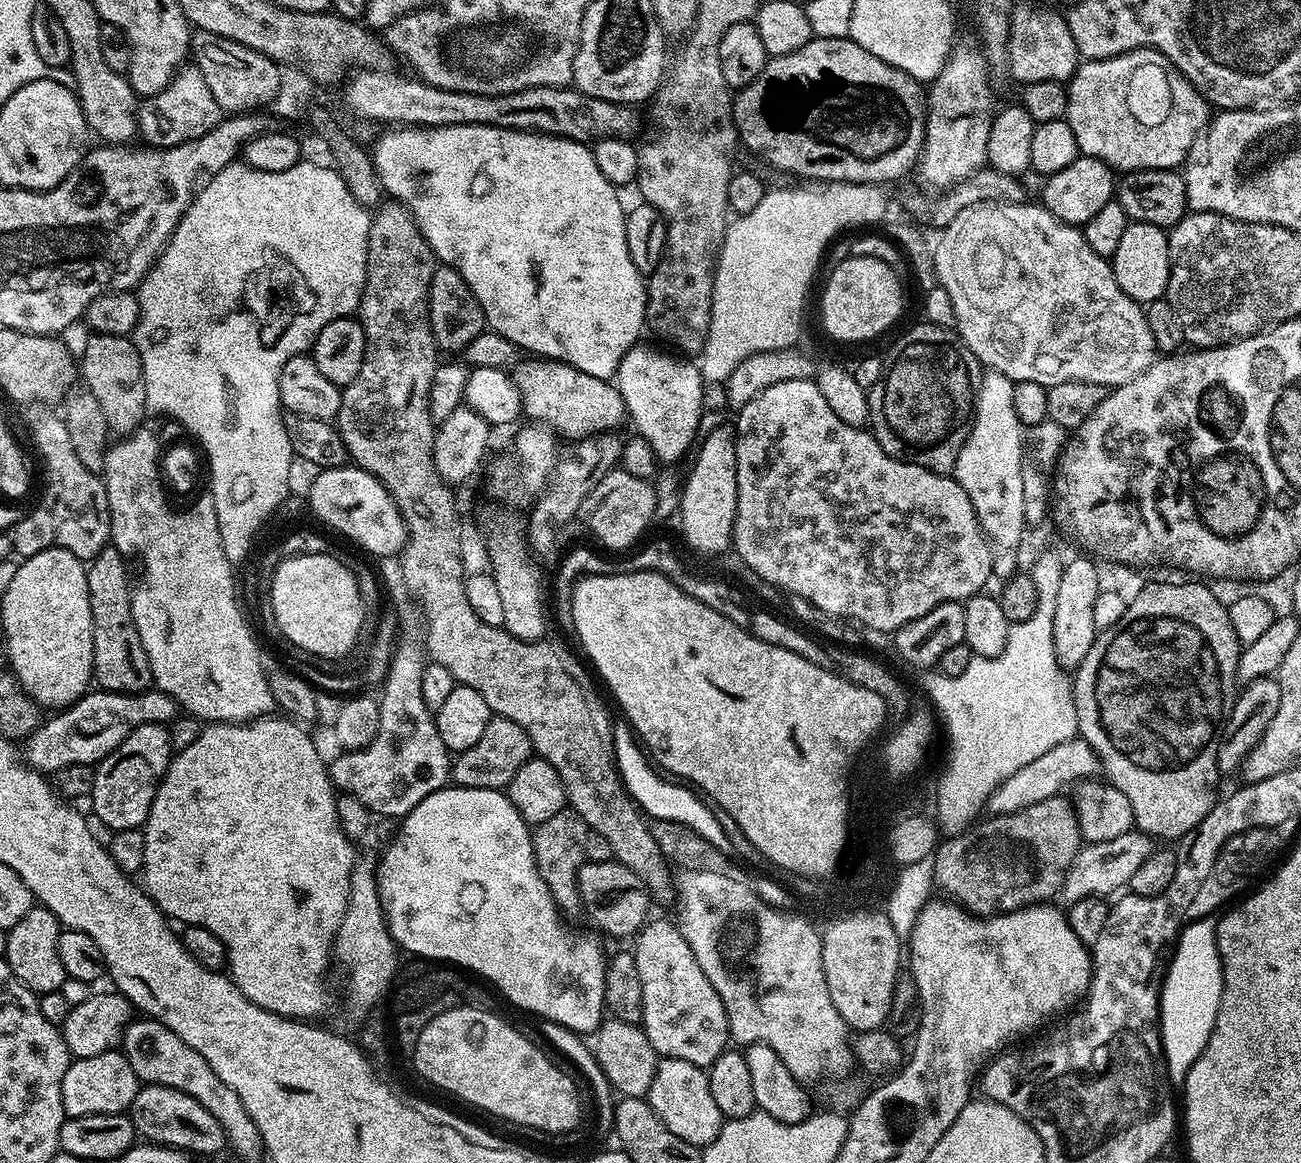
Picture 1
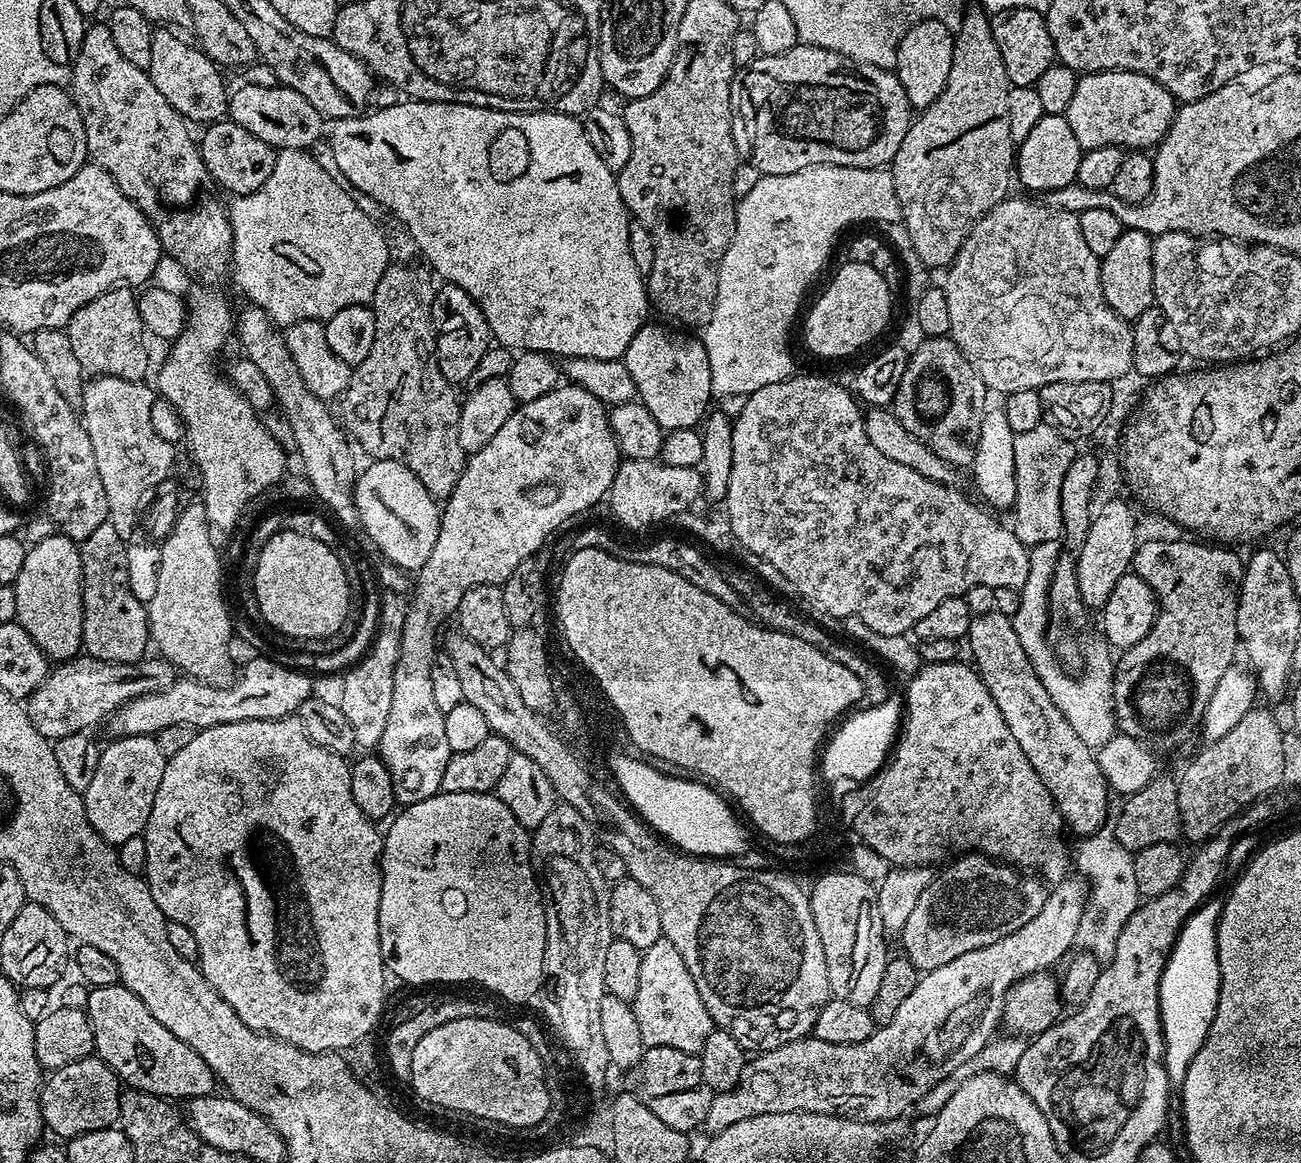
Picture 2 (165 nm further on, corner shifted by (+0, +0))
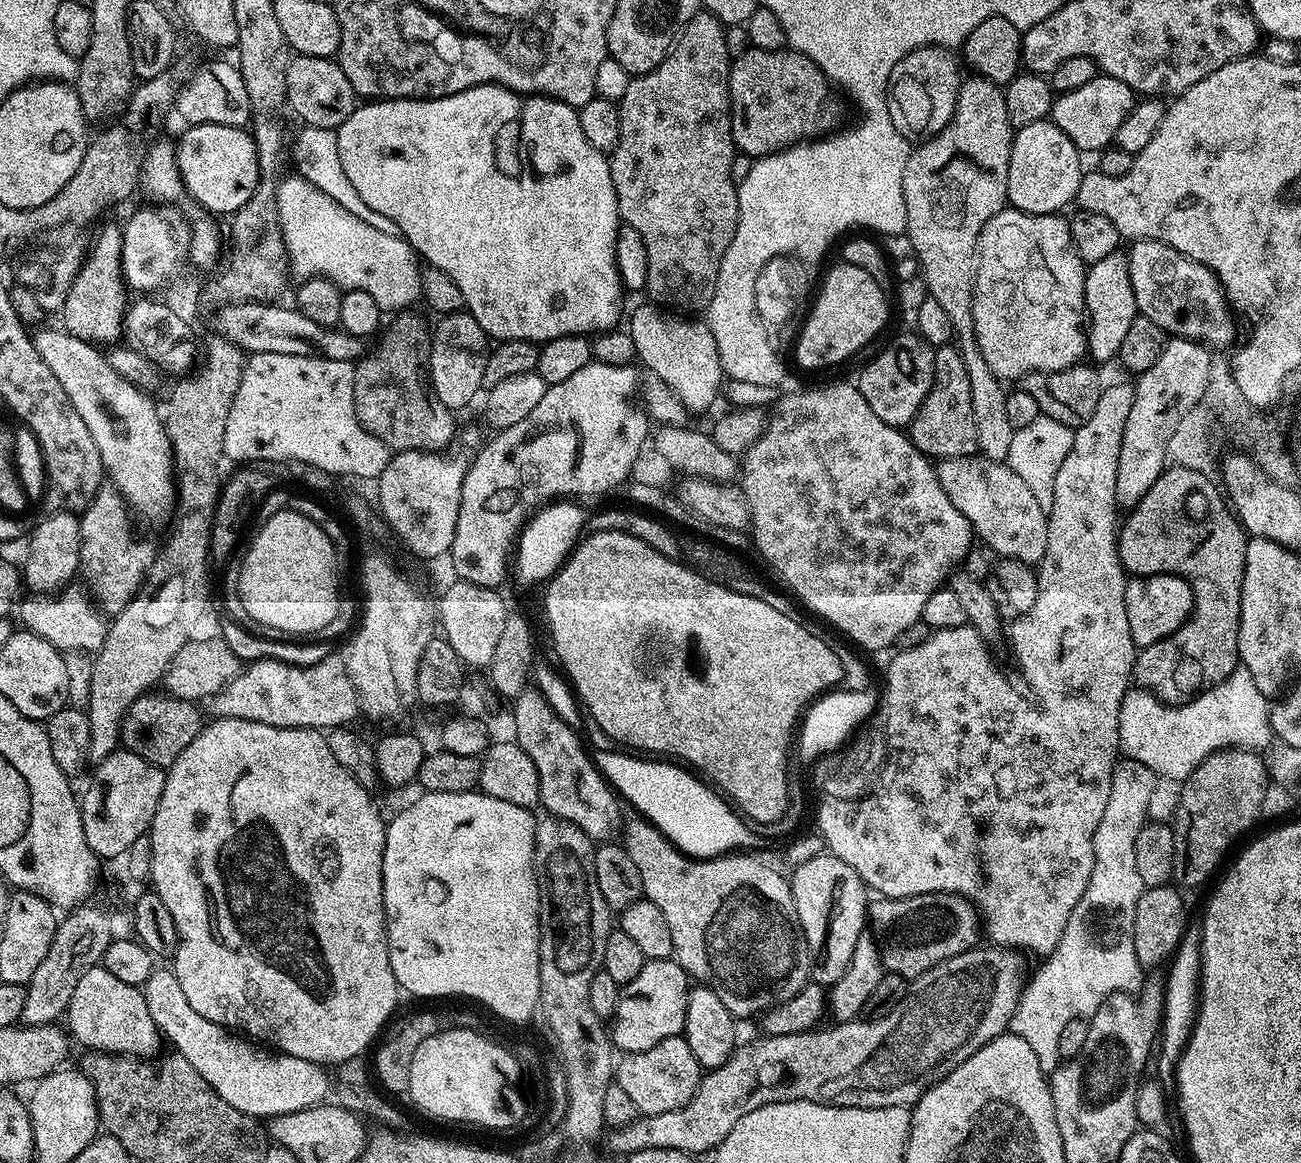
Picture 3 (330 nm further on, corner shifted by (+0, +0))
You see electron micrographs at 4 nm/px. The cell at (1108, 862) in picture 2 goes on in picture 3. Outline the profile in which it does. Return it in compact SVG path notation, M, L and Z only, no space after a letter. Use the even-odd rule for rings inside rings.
M1127 758L1117 761L1111 774L1110 795L1106 801L1105 813L1094 832L1094 870L1086 886L1086 894L1078 898L1078 906L1074 906L1070 922L1066 922L1066 930L1055 952L1041 963L1044 965L1033 976L1032 981L1023 985L1020 1001L1008 1023L1011 1035L1025 1039L1038 1054L1038 1062L1045 1074L1051 1074L1061 1063L1058 1042L1062 1039L1062 1030L1066 1030L1070 1022L1091 1018L1106 1003L1108 997L1117 992L1136 994L1141 991L1142 967L1134 950L1134 910L1137 909L1138 898L1143 894L1145 886L1142 878L1138 878L1138 866L1134 862L1135 842L1140 830L1147 823L1146 816L1156 783L1156 774L1142 762Z

